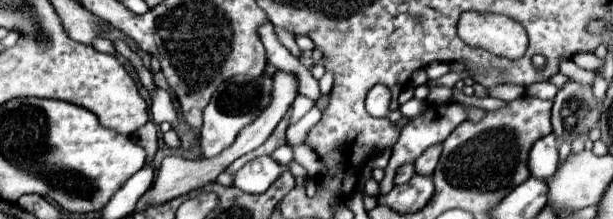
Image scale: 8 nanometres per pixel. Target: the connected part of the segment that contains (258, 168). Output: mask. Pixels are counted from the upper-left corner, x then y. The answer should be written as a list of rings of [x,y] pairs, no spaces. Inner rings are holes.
[[[270,156],[254,158],[234,174],[232,186],[248,194],[262,194],[274,182],[274,178],[282,174],[282,170],[288,170],[288,166],[280,166]]]

